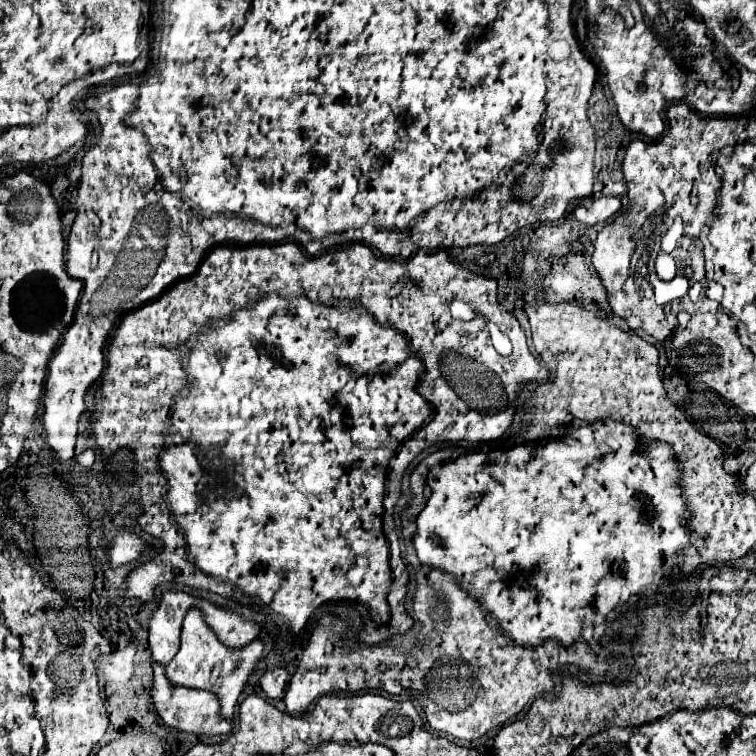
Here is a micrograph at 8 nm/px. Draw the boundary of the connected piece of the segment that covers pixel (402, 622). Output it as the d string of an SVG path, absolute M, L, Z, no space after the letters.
M398 603L398 607L392 609L394 617L392 617L392 623L388 625L388 635L394 635L394 633L404 633L406 629L410 629L412 625L412 619L406 615L402 603Z

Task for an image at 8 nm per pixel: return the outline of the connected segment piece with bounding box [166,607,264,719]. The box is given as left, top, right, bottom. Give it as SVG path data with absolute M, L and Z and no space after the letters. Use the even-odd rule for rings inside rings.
M192 607L182 623L182 643L178 653L174 655L174 659L166 665L166 677L170 683L176 685L184 685L184 687L192 687L192 689L206 689L212 691L220 697L220 707L226 719L232 719L238 697L248 681L248 677L258 669L260 657L264 653L264 643L262 639L254 639L252 643L248 643L246 647L238 647L232 649L228 645L224 645L216 633L208 627L208 623L204 621L204 613L196 607Z

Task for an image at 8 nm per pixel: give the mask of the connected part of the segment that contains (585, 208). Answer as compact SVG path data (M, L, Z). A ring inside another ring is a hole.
M600 197L600 199L590 199L580 203L574 209L574 217L584 223L584 225L596 225L596 223L604 223L610 217L614 217L620 211L620 199L618 197Z

